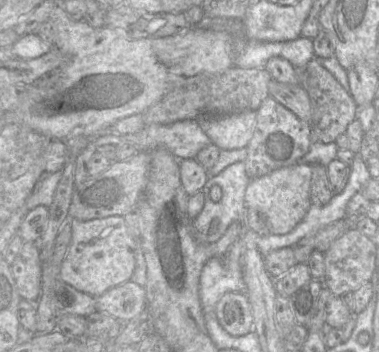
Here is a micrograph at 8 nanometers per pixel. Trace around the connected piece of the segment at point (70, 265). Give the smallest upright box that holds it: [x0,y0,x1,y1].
[58,216,135,298]

